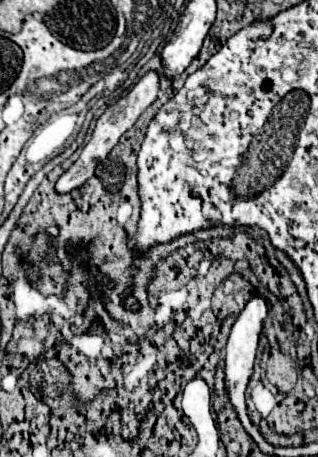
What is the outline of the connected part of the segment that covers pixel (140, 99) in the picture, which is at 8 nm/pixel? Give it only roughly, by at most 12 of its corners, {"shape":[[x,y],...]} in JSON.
{"shape":[[148,72],[98,118],[78,160],[58,178],[68,192],[96,166],[156,100],[158,74]]}

